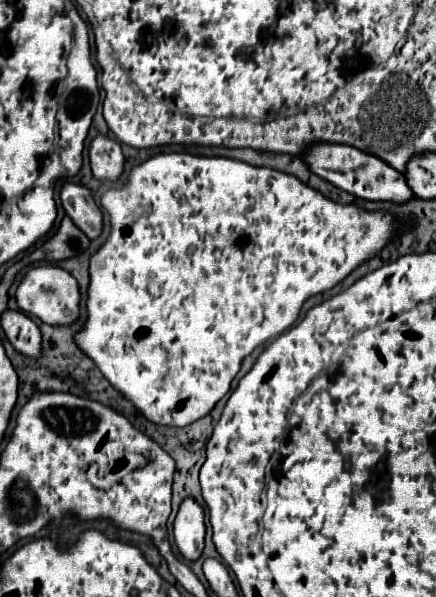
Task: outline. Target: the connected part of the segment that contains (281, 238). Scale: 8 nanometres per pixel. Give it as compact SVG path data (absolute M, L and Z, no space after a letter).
M158 154L130 172L128 184L112 188L102 196L102 206L110 214L110 238L90 260L90 288L88 288L88 322L82 332L76 334L76 342L84 354L88 354L110 384L122 392L134 406L154 424L166 426L188 426L204 418L216 402L230 390L234 376L242 360L260 344L288 330L300 316L302 304L318 292L334 288L346 278L358 264L372 258L388 240L398 232L398 224L390 214L364 212L352 204L336 204L324 198L320 192L302 184L298 178L270 170L256 168L232 158L206 158L192 154Z

